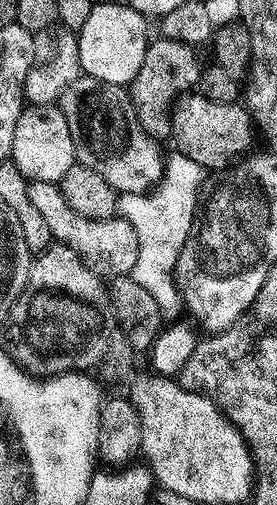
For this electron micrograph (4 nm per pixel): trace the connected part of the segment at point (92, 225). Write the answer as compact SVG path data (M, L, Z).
M53 181L30 182L28 199L45 220L51 238L61 245L72 247L72 251L76 251L98 277L113 279L133 274L136 255L140 255L140 243L136 239L136 231L132 231L132 223L128 223L121 215L112 219L88 219L72 211L68 199L64 199L61 188Z

